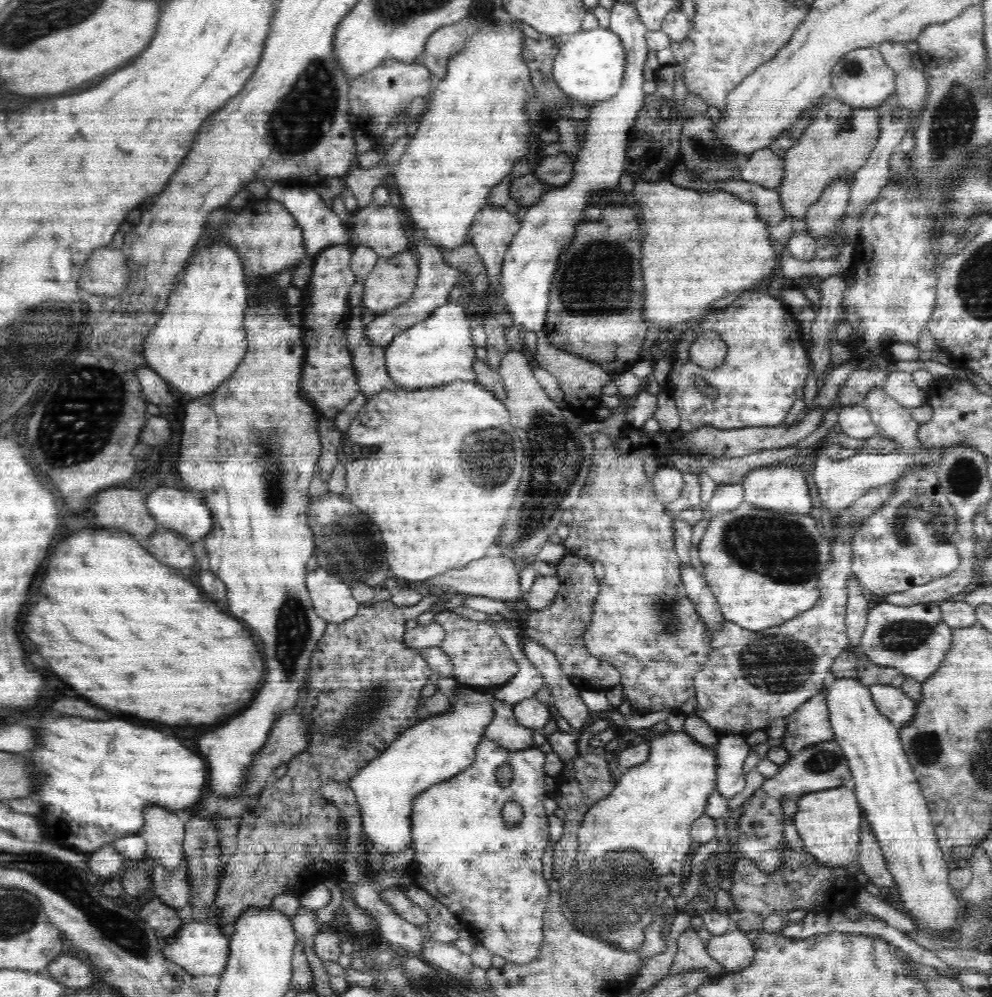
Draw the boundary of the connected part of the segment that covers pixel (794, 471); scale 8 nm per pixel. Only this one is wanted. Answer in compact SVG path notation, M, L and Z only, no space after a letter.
M792 463L770 465L750 471L742 480L743 500L756 507L787 511L794 514L809 514L812 510L810 490L802 471Z

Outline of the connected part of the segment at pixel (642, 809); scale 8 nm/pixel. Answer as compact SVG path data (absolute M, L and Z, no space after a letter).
M684 730L667 735L658 735L649 745L650 752L648 758L639 765L631 766L620 777L612 793L587 811L579 831L579 850L573 871L558 877L559 887L561 888L562 912L564 913L564 917L574 926L574 929L591 938L612 943L620 947L620 949L626 949L627 951L638 949L642 946L642 942L645 939L644 930L655 922L657 915L664 910L664 900L670 896L670 888L681 882L684 858L686 858L692 845L690 837L692 824L705 814L708 800L715 792L715 788L717 788L715 747L708 747L702 745L702 743L698 743L698 741L694 741L688 733L684 733Z

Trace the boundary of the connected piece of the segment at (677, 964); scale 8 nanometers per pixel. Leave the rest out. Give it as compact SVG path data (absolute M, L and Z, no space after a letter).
M691 927L686 928L677 940L677 950L670 967L670 974L689 973L690 971L706 971L708 979L727 974L727 970L714 960L706 950L700 934Z

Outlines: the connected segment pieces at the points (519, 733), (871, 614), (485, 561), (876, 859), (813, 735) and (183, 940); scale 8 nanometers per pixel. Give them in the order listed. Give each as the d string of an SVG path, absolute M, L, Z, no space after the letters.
M494 699L491 705L494 716L484 729L484 737L512 752L536 746L534 730L518 724L512 710L513 704Z
M885 602L868 611L861 646L870 662L897 668L906 677L923 683L940 668L951 648L952 639L953 629L943 621L939 605L896 606Z
M492 551L486 557L468 562L462 568L450 569L434 578L420 581L415 584L415 588L429 594L436 588L449 591L451 594L460 593L462 596L489 596L508 602L519 600L522 594L522 585L520 585L519 572L514 569L514 562L504 558L501 554Z
M866 820L860 824L860 844L858 860L861 870L867 874L869 881L877 887L890 888L895 885L894 877L887 868L887 863L879 846L879 840L873 834Z
M823 690L785 717L787 727L782 733L784 747L789 755L796 756L810 744L833 740L834 731L829 721L829 710Z
M193 921L182 924L180 932L171 941L162 941L161 953L168 962L181 966L192 976L221 975L228 960L229 940L228 936L222 934L221 928L212 922Z

